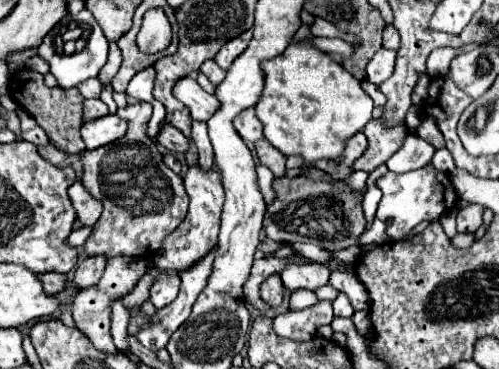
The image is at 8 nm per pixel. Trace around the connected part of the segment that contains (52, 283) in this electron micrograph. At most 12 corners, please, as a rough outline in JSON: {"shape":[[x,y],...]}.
{"shape":[[40,274],[46,294],[72,288],[66,274]]}

